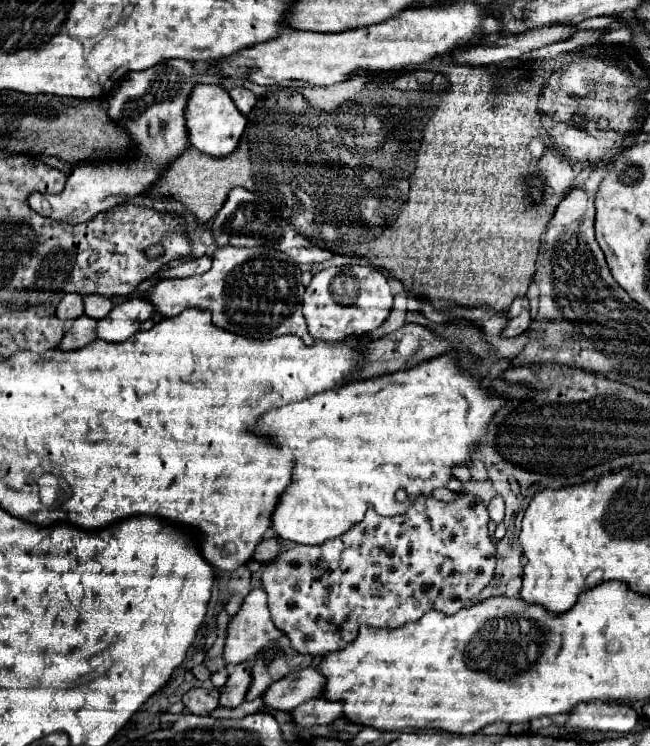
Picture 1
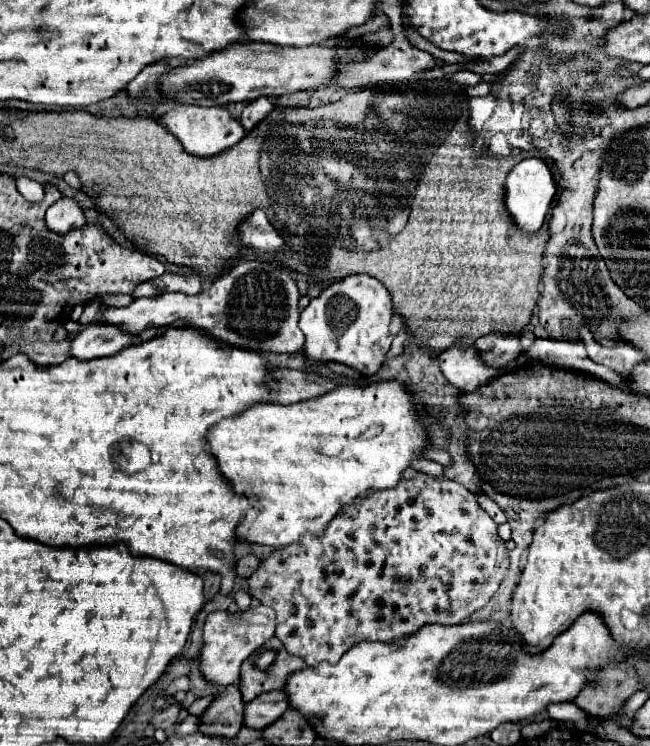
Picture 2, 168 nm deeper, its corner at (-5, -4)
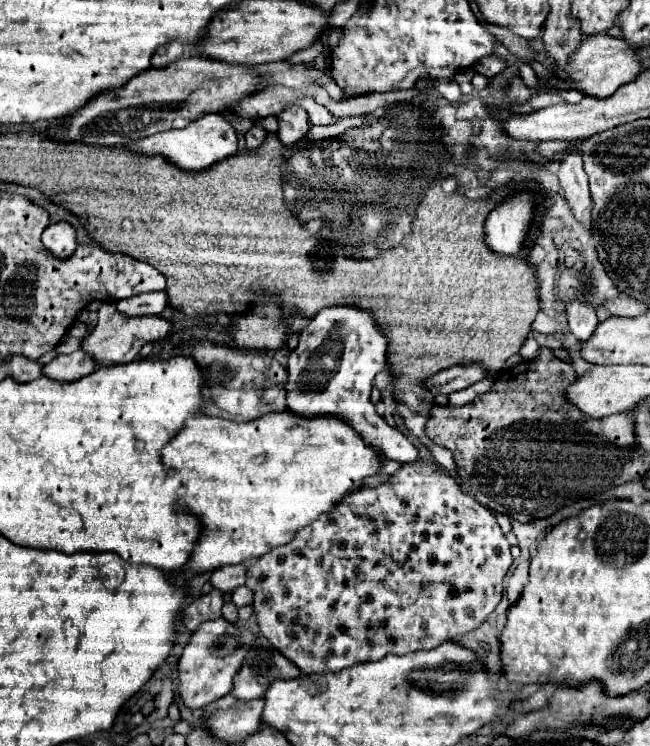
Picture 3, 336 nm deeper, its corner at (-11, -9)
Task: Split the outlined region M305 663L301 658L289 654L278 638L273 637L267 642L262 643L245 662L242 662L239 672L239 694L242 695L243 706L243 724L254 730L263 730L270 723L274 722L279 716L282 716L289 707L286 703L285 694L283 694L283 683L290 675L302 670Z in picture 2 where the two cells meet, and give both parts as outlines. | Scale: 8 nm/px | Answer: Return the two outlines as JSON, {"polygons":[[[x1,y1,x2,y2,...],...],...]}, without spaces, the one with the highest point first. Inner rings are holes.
{"polygons":[[[270,638,242,662,238,682,242,701,248,703,259,694,283,689,286,678,304,667,301,658,289,654,278,638]],[[283,689,259,694,254,700,244,703,243,724,254,730,263,730,282,716,289,707]]]}

